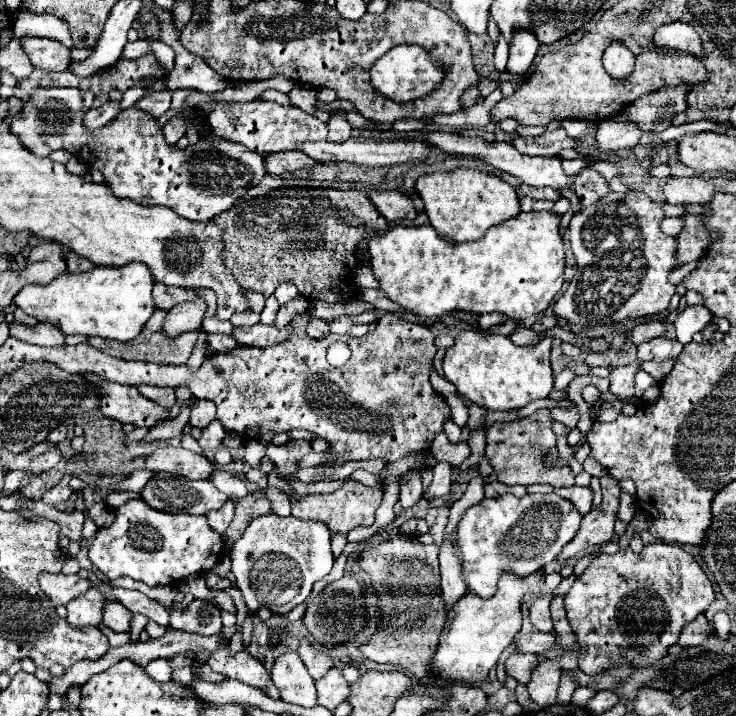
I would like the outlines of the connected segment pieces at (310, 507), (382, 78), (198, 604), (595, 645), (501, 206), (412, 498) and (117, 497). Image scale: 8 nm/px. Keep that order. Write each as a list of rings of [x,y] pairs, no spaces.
[[[346,479],[334,493],[314,493],[314,495],[304,495],[292,501],[292,515],[300,519],[310,519],[310,521],[320,521],[328,525],[332,533],[348,533],[350,529],[358,525],[372,525],[374,521],[374,511],[382,503],[384,489],[380,487],[368,487],[358,481]]]
[[[398,45],[372,65],[370,77],[372,77],[372,85],[382,95],[394,99],[396,103],[406,103],[406,101],[412,101],[416,97],[424,97],[430,91],[434,91],[444,77],[444,65],[438,63],[436,59],[432,59],[418,45]]]
[[[194,599],[186,609],[172,609],[172,607],[168,605],[168,611],[170,611],[170,627],[172,627],[172,629],[190,631],[190,633],[198,633],[198,635],[216,635],[216,633],[220,633],[220,629],[222,629],[220,611],[218,611],[216,605],[212,605],[212,603],[208,603],[208,601]]]
[[[656,541],[652,545],[644,545],[640,553],[634,553],[630,547],[624,547],[614,555],[604,553],[596,557],[564,597],[568,623],[582,645],[582,655],[578,661],[580,669],[586,675],[598,675],[610,665],[620,663],[630,663],[634,667],[654,665],[666,655],[666,649],[678,641],[680,629],[694,617],[704,613],[712,601],[712,581],[708,579],[700,563],[680,545]]]
[[[454,169],[448,173],[428,173],[420,175],[416,181],[416,191],[424,201],[424,213],[430,219],[430,225],[446,241],[476,241],[484,233],[514,215],[520,213],[520,201],[508,183],[500,177],[478,171],[478,169]]]
[[[414,469],[402,475],[400,479],[400,503],[404,509],[418,503],[422,497],[422,471]]]
[[[110,493],[110,495],[106,495],[106,501],[104,501],[104,503],[106,503],[108,507],[116,509],[116,507],[120,507],[122,503],[126,503],[128,499],[140,499],[140,495],[134,497],[132,493],[128,493],[128,495],[126,495],[126,493]]]

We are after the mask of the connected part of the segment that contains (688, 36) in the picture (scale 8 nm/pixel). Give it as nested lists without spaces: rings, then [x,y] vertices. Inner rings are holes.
[[[672,23],[672,25],[664,25],[654,33],[654,43],[660,47],[660,53],[664,53],[666,49],[676,49],[682,53],[690,53],[696,57],[702,57],[702,43],[698,33],[686,25],[686,23]]]

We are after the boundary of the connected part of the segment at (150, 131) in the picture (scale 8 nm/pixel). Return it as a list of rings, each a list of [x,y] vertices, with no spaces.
[[[70,87],[36,89],[34,97],[12,117],[10,129],[38,157],[66,149],[86,161],[104,175],[106,185],[116,197],[126,197],[146,207],[162,205],[190,221],[210,221],[230,209],[236,199],[244,197],[266,175],[262,155],[240,143],[218,141],[218,147],[206,151],[168,145],[158,119],[136,107],[120,111],[112,123],[100,129],[88,129],[84,125],[82,91]]]

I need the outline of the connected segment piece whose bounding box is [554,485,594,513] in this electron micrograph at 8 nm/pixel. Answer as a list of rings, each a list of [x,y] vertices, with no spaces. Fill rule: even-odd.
[[[572,485],[572,487],[558,487],[558,489],[554,489],[554,491],[556,491],[560,497],[570,499],[580,513],[588,513],[588,511],[592,509],[592,499],[594,499],[592,487]]]

